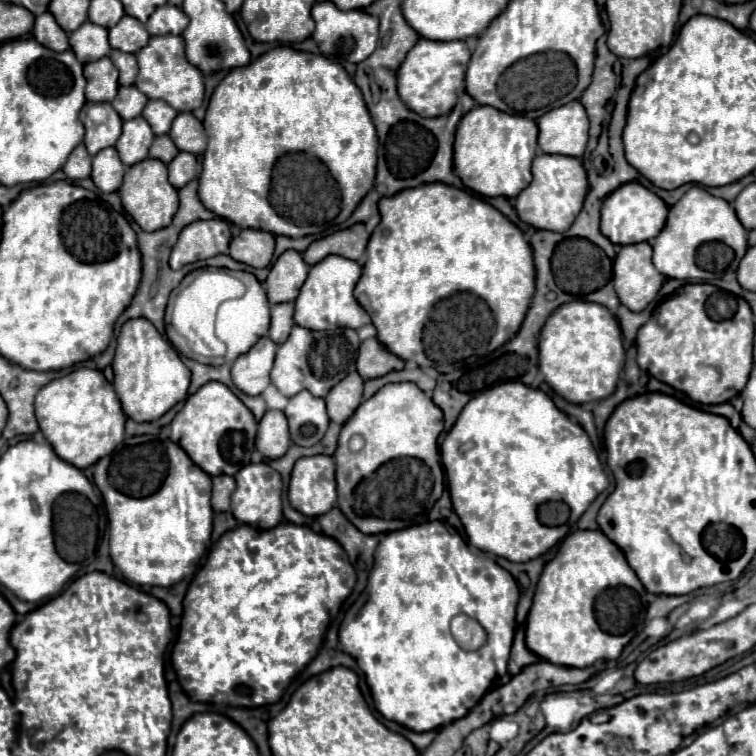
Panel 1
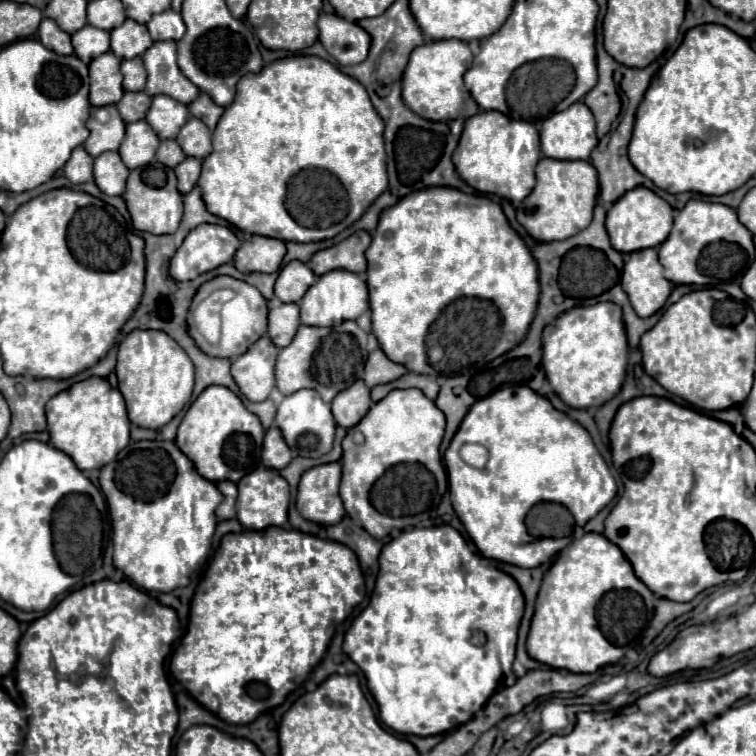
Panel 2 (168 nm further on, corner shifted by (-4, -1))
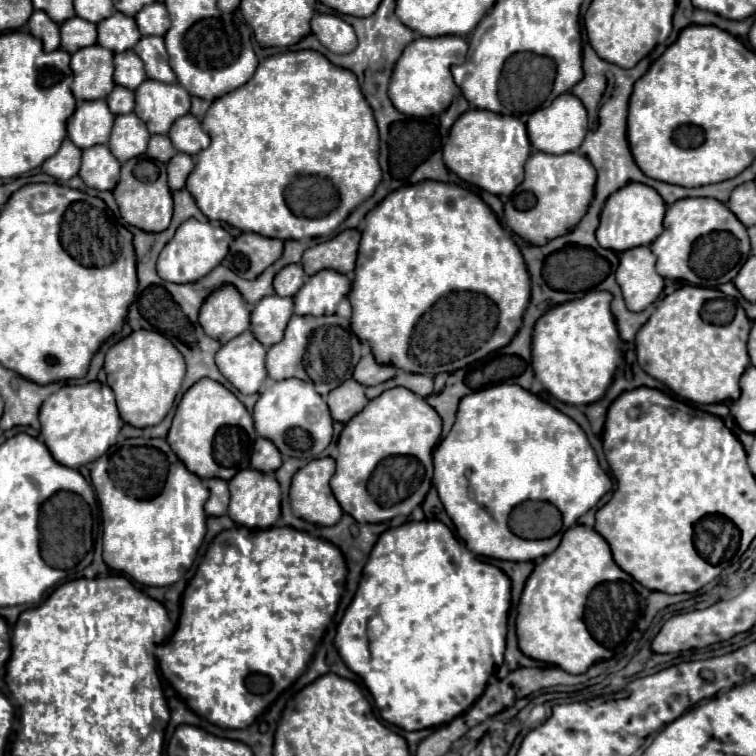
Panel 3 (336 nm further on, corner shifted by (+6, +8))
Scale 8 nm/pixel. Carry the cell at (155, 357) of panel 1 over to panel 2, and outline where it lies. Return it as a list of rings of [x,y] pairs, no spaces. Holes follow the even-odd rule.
[[[134,329],[118,347],[118,389],[126,401],[128,417],[138,427],[160,429],[178,415],[192,397],[194,365],[184,349],[164,331]]]

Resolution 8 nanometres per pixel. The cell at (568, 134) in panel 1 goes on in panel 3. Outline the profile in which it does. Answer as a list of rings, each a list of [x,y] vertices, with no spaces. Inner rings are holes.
[[[566,92],[560,98],[556,98],[548,108],[536,110],[528,118],[526,128],[528,128],[528,138],[532,142],[532,148],[536,148],[540,152],[546,152],[546,154],[574,152],[584,142],[584,136],[586,136],[586,130],[588,130],[586,108],[584,108],[584,104],[574,94]]]

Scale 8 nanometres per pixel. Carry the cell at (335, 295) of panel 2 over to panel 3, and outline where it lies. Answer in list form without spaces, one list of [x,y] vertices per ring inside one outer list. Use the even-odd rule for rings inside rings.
[[[322,270],[314,274],[294,296],[294,314],[320,316],[334,314],[340,300],[350,292],[350,278],[334,270]]]

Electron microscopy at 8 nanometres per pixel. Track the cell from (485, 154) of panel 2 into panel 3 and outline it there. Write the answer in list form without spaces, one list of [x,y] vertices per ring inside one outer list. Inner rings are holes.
[[[468,110],[452,126],[444,144],[444,164],[458,178],[496,196],[512,196],[524,178],[524,162],[530,156],[526,124],[516,116],[488,110]]]

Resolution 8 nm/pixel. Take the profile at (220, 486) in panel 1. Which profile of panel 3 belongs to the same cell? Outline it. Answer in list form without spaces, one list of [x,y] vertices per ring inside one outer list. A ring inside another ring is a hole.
[[[212,478],[204,482],[210,490],[210,498],[204,504],[204,510],[208,516],[222,516],[228,510],[228,502],[230,502],[230,494],[228,494],[228,482]]]

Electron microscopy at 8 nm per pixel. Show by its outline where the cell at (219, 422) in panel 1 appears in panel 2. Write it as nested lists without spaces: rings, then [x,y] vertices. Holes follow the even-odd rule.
[[[206,387],[202,395],[186,411],[178,435],[176,445],[180,451],[196,465],[198,473],[210,481],[234,481],[238,483],[246,473],[260,465],[260,449],[262,449],[264,427],[258,417],[250,413],[238,395],[234,395],[228,387]]]

